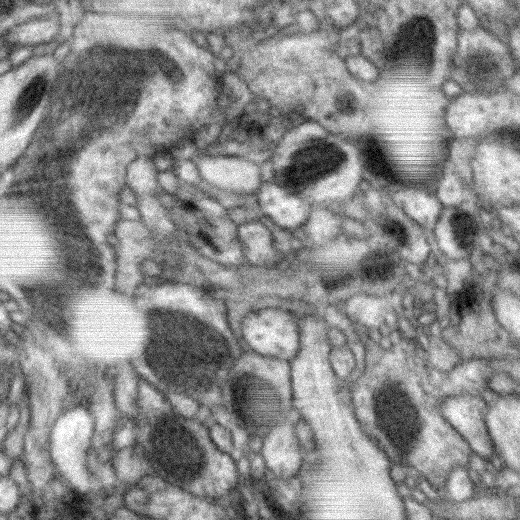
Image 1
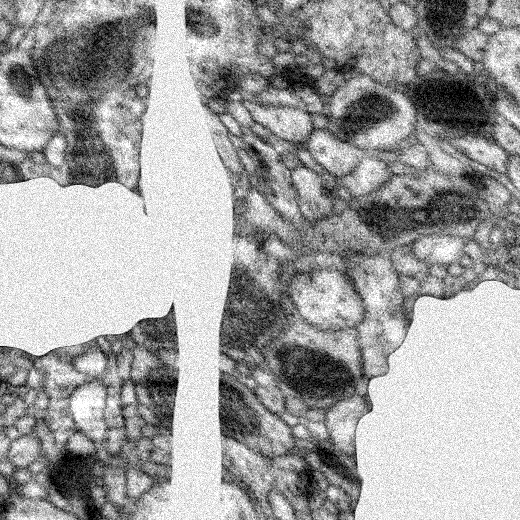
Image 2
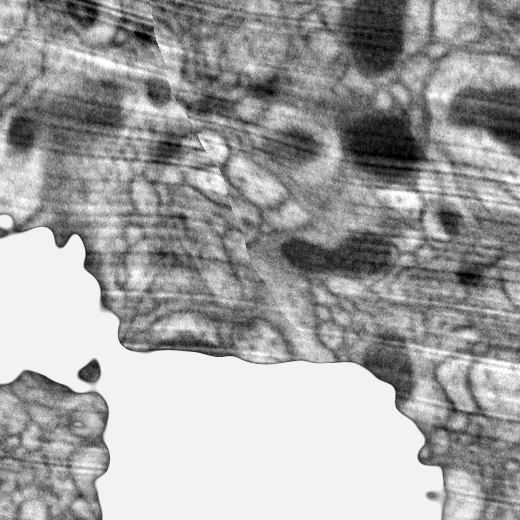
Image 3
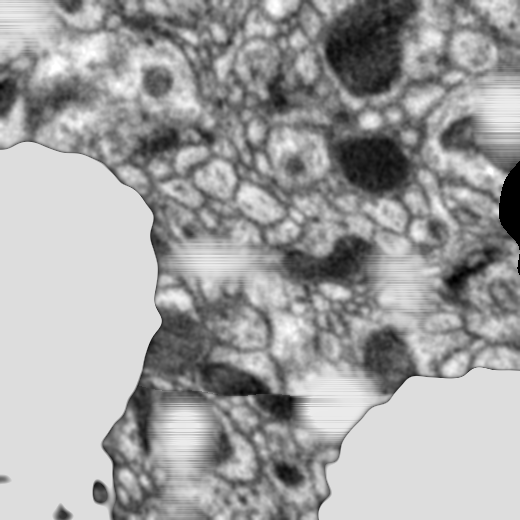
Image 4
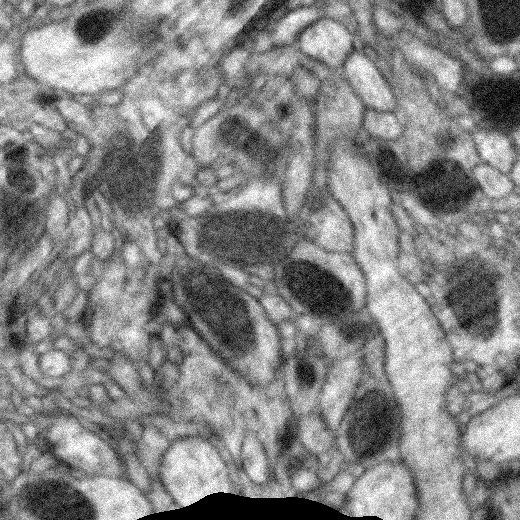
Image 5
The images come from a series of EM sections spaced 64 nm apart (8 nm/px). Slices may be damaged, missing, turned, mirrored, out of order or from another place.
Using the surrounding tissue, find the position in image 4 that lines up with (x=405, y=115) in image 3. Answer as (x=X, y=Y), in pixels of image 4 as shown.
(x=397, y=136)

